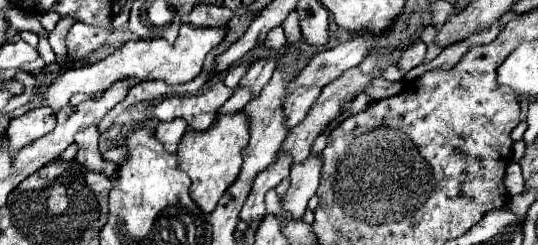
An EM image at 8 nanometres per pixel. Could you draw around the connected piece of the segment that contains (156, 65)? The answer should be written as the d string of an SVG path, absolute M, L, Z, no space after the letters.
M182 24L180 34L174 44L168 44L164 38L154 40L130 40L110 56L82 68L64 70L42 94L42 104L48 104L58 112L70 102L78 92L96 96L98 92L108 90L116 80L138 78L138 80L164 80L168 84L182 84L196 78L202 72L204 56L214 50L226 36L226 28L194 28L192 24Z

